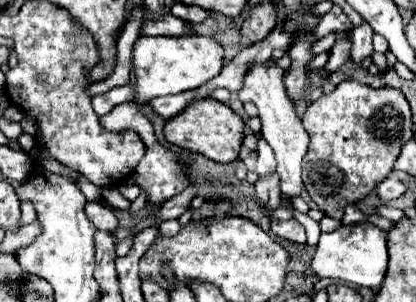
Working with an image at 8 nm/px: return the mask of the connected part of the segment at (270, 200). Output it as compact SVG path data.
M267 176L267 178L259 178L255 184L255 192L257 192L257 200L261 202L263 208L267 210L277 210L281 208L281 190L279 190L279 176Z

